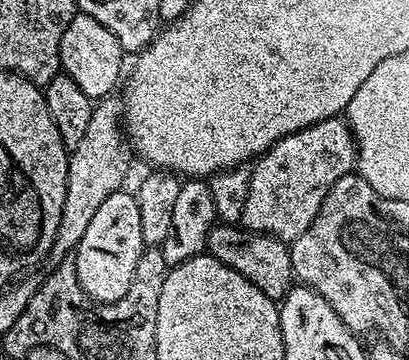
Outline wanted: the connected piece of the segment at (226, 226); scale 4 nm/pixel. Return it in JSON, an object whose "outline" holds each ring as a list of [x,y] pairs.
{"outline":[[[219,222],[207,235],[206,251],[253,282],[253,286],[257,286],[257,290],[264,292],[271,300],[282,301],[293,286],[290,247],[275,236],[266,236],[264,232],[250,232],[248,228],[234,223]]]}

